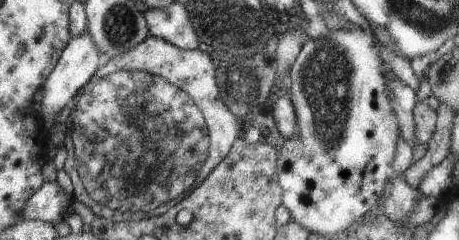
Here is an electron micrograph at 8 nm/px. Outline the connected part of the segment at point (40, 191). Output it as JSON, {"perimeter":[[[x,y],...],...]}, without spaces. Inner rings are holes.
{"perimeter":[[[56,181],[43,182],[22,207],[22,220],[39,220],[50,224],[65,218],[72,203],[72,195],[64,195]]]}

